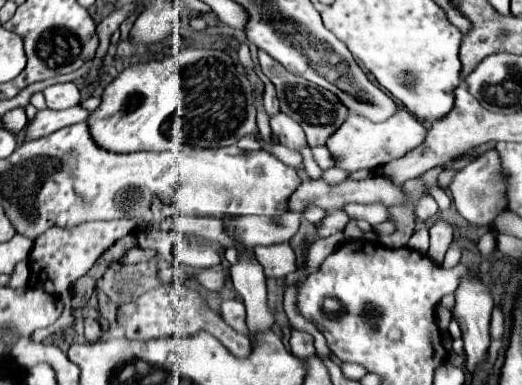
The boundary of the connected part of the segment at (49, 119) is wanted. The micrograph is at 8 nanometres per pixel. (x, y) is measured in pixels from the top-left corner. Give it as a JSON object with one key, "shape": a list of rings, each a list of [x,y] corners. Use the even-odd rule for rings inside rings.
{"shape":[[[80,105],[64,109],[64,111],[50,111],[50,109],[38,111],[32,117],[32,121],[28,121],[28,125],[26,125],[24,141],[40,139],[40,137],[50,135],[50,133],[54,133],[54,131],[66,127],[66,125],[74,125],[74,123],[86,121],[86,117],[88,117],[88,111],[84,111]]]}

